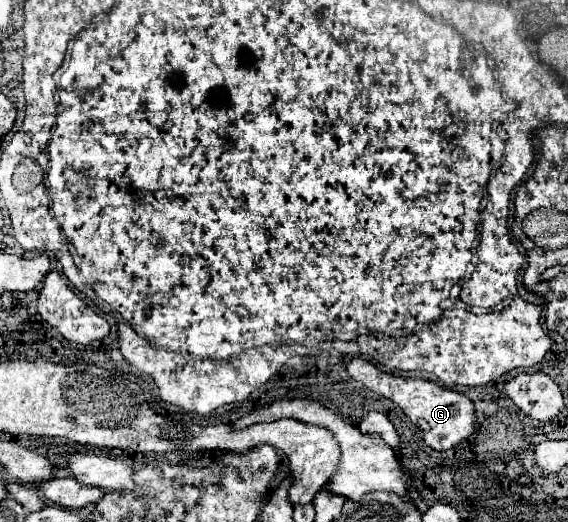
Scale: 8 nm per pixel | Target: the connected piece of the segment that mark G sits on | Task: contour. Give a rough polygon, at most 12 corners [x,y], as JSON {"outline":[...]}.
{"outline":[[361,358],[347,372],[447,450],[475,430],[465,394],[399,378]]}

